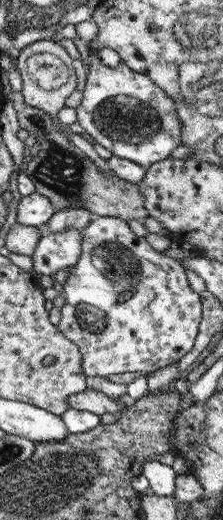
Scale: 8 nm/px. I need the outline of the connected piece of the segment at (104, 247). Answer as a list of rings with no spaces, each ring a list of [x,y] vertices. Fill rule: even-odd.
[[[94,217],[81,233],[81,246],[79,260],[59,288],[64,294],[65,304],[60,310],[58,329],[78,347],[85,377],[104,378],[137,372],[147,376],[164,367],[179,364],[180,358],[194,348],[202,318],[201,295],[189,285],[185,267],[179,260],[153,249],[145,237],[135,235],[129,223],[121,217]],[[97,276],[107,280],[109,292],[103,292],[103,280],[99,280],[101,292],[95,292]]]

